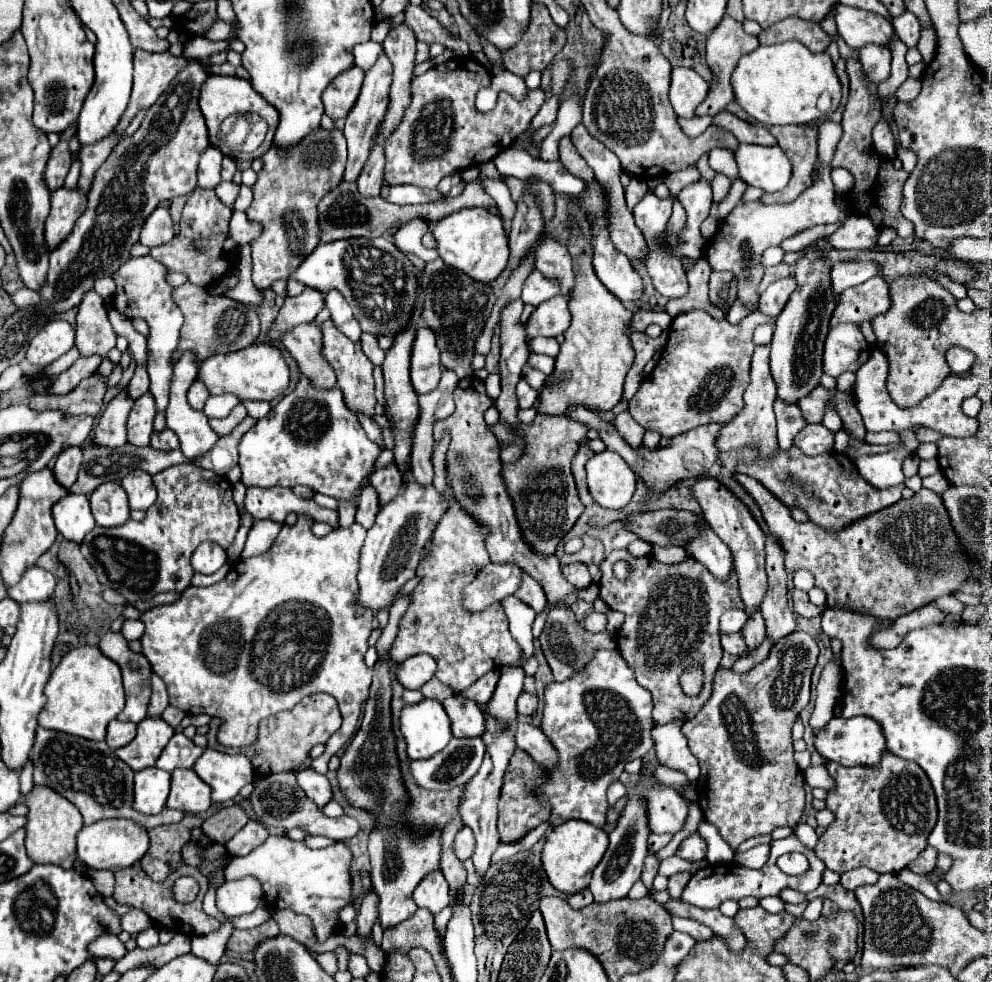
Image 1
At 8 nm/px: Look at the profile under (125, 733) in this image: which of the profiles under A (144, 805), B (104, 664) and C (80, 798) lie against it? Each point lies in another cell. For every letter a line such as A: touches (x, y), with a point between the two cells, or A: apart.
A: apart
B: touches (107, 726)
C: touches (108, 745)

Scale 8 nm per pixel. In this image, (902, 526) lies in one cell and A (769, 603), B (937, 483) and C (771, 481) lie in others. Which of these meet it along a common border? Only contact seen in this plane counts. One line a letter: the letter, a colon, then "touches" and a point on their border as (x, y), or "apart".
A: touches (782, 547)
B: touches (932, 490)
C: touches (853, 520)

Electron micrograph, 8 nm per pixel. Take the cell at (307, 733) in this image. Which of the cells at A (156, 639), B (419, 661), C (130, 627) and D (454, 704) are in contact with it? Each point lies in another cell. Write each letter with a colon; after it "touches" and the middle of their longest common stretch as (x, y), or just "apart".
A: touches (294, 707)
B: apart
C: apart
D: apart

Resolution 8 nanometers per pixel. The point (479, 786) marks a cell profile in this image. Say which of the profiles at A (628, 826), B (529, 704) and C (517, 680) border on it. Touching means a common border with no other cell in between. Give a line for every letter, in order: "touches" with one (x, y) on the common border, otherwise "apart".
A: apart
B: apart
C: touches (497, 719)

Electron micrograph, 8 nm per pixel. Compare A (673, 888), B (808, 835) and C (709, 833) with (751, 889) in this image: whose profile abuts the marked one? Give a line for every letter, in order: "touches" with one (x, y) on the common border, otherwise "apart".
A: touches (685, 886)
B: touches (800, 840)
C: touches (719, 864)

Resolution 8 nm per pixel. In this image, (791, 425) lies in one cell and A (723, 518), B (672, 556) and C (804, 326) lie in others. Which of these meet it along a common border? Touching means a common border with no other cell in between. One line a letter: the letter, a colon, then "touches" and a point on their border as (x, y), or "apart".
A: apart
B: apart
C: touches (785, 402)

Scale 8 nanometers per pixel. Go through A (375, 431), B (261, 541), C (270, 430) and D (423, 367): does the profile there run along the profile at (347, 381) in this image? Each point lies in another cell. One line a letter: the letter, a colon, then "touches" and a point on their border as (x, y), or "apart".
A: touches (365, 415)
B: apart
C: touches (344, 401)
D: apart

